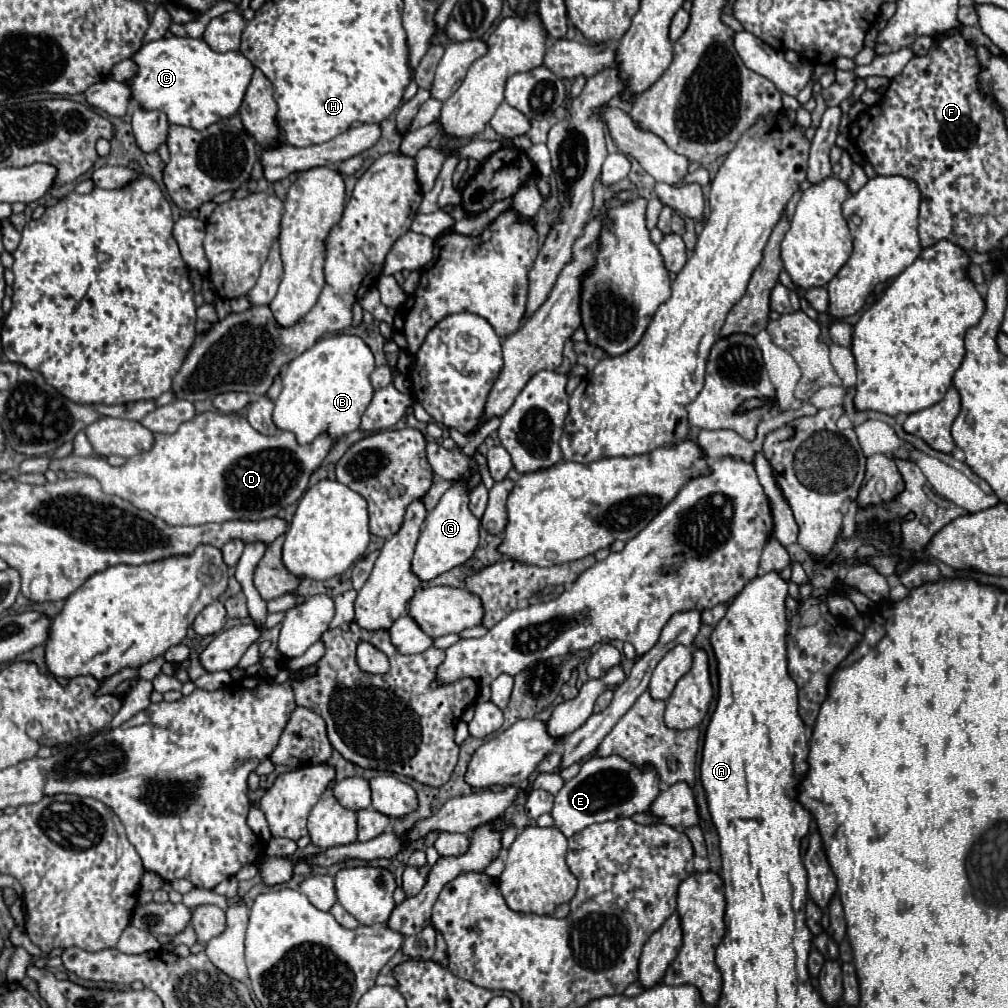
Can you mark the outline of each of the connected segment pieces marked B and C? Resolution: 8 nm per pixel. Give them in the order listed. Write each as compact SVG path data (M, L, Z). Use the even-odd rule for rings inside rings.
M339 333L319 339L283 371L283 391L275 401L273 411L275 425L283 431L295 433L301 445L311 443L319 433L329 433L337 439L355 431L363 409L367 409L373 397L369 375L375 367L373 353L361 337Z
M161 37L157 41L145 43L133 57L137 65L137 73L127 81L131 89L131 99L141 105L141 109L159 109L167 115L171 125L185 125L193 129L205 129L207 125L213 125L219 119L233 117L243 101L243 93L251 81L253 65L243 57L241 51L227 51L217 53L213 51L203 39L193 37Z

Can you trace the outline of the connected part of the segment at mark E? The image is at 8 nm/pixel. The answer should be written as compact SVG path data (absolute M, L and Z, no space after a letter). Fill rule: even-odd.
M595 755L595 757L589 757L581 765L579 775L567 781L561 787L561 791L555 795L555 805L551 815L555 819L555 827L565 837L571 837L573 833L593 823L633 817L635 813L645 813L659 793L661 793L659 775L653 765L637 767L619 755L609 755L609 757Z

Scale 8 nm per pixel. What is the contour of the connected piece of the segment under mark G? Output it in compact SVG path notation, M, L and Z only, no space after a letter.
M459 481L451 489L447 489L437 507L429 511L415 547L413 573L421 581L435 579L441 573L463 565L463 561L467 561L475 551L477 543L479 543L479 519L469 511L467 481Z

